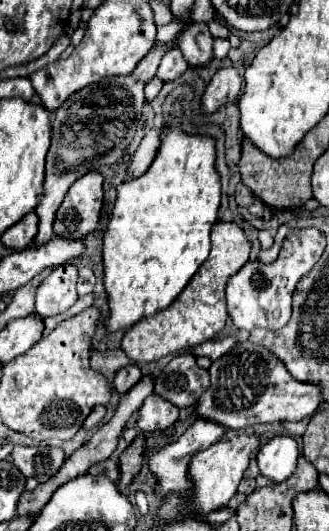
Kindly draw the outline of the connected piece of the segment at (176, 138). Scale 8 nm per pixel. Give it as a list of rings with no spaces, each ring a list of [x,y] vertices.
[[[167,120],[161,148],[151,168],[143,176],[117,186],[115,208],[111,212],[107,232],[103,234],[103,286],[109,304],[109,316],[103,324],[107,332],[131,328],[141,318],[167,308],[181,294],[191,276],[209,256],[209,234],[217,222],[219,202],[221,182],[215,172],[215,140],[207,136],[187,136]]]

